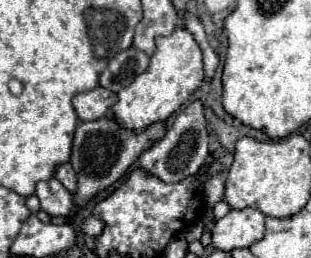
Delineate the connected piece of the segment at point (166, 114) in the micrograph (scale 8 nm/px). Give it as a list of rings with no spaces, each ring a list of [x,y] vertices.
[[[176,28],[170,36],[156,38],[156,52],[150,56],[148,70],[118,92],[118,104],[112,106],[112,114],[122,126],[140,132],[152,122],[168,120],[178,108],[182,108],[192,92],[200,88],[202,78],[204,64],[198,42],[186,28]]]

